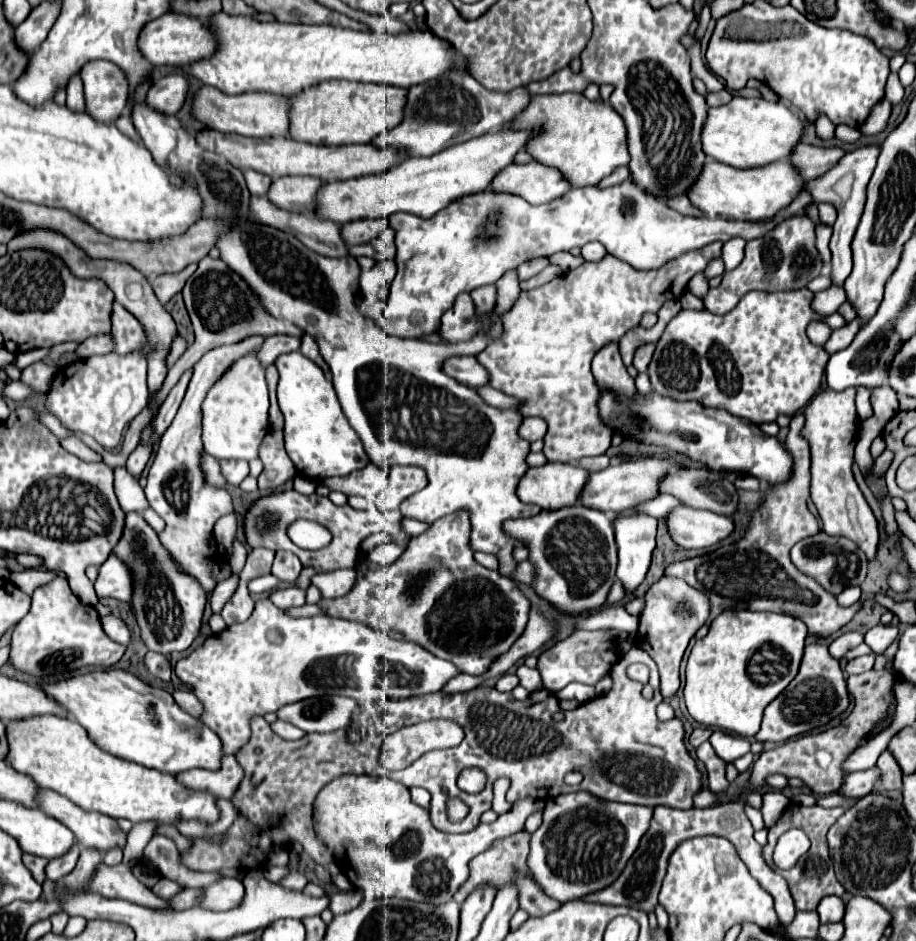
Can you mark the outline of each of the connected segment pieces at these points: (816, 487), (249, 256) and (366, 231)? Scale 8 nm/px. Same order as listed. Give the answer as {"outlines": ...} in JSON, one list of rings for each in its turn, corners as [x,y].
{"outlines":[[[[823,388],[819,396],[809,402],[805,408],[805,428],[803,436],[811,444],[811,500],[817,504],[817,512],[823,522],[823,532],[829,536],[845,536],[853,540],[871,562],[877,556],[877,548],[881,542],[879,522],[863,498],[853,472],[853,448],[855,448],[855,388],[845,392],[833,392]]],[[[135,102],[131,106],[131,120],[135,124],[135,130],[141,136],[141,142],[147,146],[147,150],[153,154],[153,158],[163,164],[165,168],[181,172],[189,172],[195,176],[195,182],[199,186],[201,196],[205,198],[203,216],[225,216],[231,218],[233,232],[223,236],[217,242],[217,248],[221,250],[221,260],[225,264],[239,272],[249,286],[261,296],[265,308],[281,316],[283,320],[297,324],[307,334],[313,334],[321,356],[331,368],[333,374],[333,386],[337,392],[337,398],[341,402],[341,408],[345,416],[349,418],[349,424],[355,428],[355,432],[361,436],[361,442],[365,446],[365,452],[369,454],[371,462],[391,468],[395,464],[415,464],[427,470],[429,484],[421,492],[415,492],[401,504],[401,514],[407,518],[415,518],[421,522],[435,522],[437,518],[457,512],[461,508],[467,508],[471,512],[471,548],[491,552],[499,558],[499,574],[513,578],[513,572],[517,568],[517,560],[513,558],[513,550],[521,548],[523,544],[505,534],[501,524],[505,520],[515,518],[529,518],[541,512],[535,504],[525,504],[517,496],[517,484],[521,476],[529,470],[527,466],[527,454],[529,454],[529,442],[525,442],[519,436],[519,426],[523,422],[523,416],[519,410],[501,410],[489,406],[473,388],[457,382],[455,378],[447,376],[443,372],[443,362],[451,356],[475,356],[489,344],[487,336],[475,336],[469,342],[459,344],[429,344],[423,340],[407,340],[407,338],[395,338],[385,332],[371,320],[363,318],[359,308],[355,306],[355,294],[357,294],[357,278],[359,278],[359,264],[353,256],[349,258],[325,258],[321,254],[315,254],[313,250],[305,248],[295,236],[285,234],[281,230],[255,224],[247,218],[247,196],[237,196],[235,192],[247,192],[243,190],[243,174],[239,168],[229,164],[219,154],[207,152],[201,148],[193,134],[183,130],[181,122],[165,112],[159,112],[151,108],[147,102]]],[[[365,218],[365,220],[355,220],[347,222],[341,226],[341,236],[343,240],[353,246],[353,244],[365,244],[371,242],[373,238],[379,236],[383,228],[389,226],[387,218]]]]}

